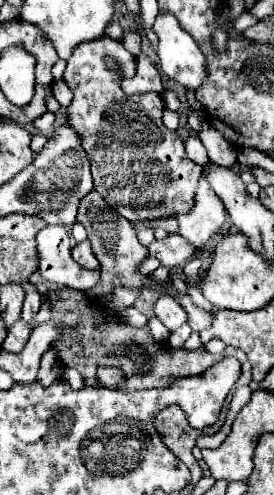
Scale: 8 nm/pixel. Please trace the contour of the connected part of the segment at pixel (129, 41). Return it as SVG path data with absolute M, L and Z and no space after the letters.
M124 31L124 39L122 39L124 47L132 53L132 55L140 55L140 43L142 43L142 37L138 31Z

